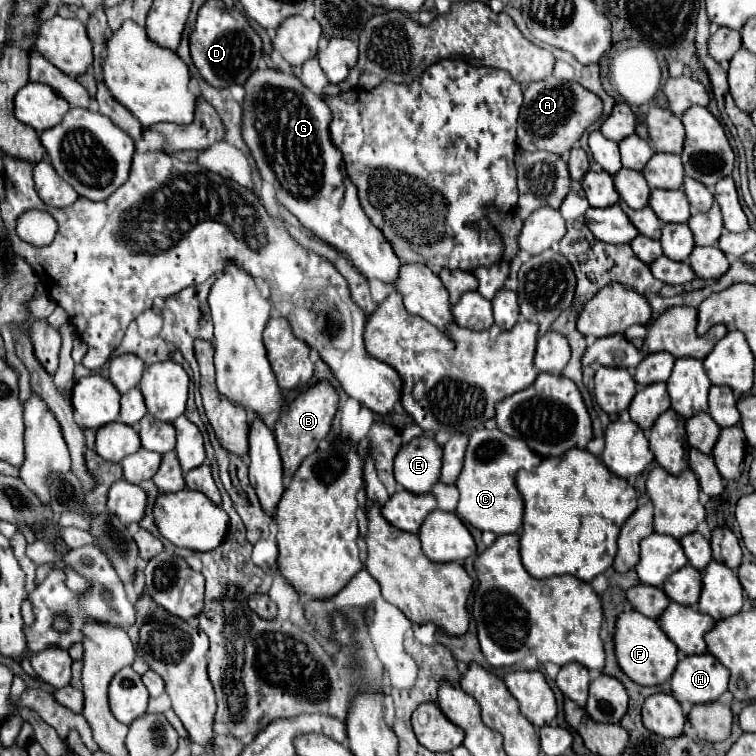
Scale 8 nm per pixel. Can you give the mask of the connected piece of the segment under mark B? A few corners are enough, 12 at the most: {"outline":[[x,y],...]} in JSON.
{"outline":[[323,379],[275,423],[285,475],[329,433],[339,395]]}

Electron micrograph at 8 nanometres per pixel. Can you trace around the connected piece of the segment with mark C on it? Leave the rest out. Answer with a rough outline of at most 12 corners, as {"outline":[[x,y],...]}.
{"outline":[[499,429],[469,437],[457,515],[517,533],[517,471],[543,457]]}

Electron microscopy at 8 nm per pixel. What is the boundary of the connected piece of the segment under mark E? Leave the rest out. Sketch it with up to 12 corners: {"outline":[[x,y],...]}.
{"outline":[[411,439],[395,457],[395,481],[415,495],[439,483],[443,449]]}

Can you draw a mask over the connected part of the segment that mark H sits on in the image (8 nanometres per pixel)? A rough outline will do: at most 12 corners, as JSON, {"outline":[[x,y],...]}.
{"outline":[[683,655],[671,689],[679,703],[717,701],[729,671],[711,655]]}

